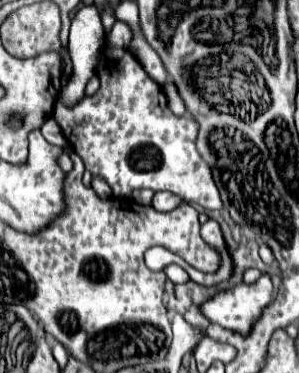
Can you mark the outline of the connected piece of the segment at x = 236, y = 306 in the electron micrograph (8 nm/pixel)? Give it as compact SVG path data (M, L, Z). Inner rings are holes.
M263 274L255 284L241 284L227 292L219 292L201 306L209 322L227 326L229 330L245 336L251 332L263 310L269 306L273 282Z

